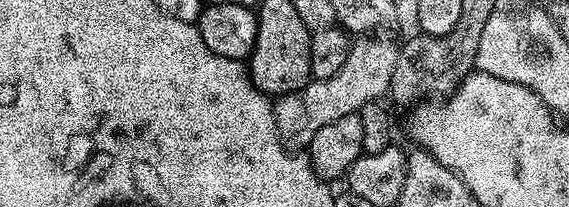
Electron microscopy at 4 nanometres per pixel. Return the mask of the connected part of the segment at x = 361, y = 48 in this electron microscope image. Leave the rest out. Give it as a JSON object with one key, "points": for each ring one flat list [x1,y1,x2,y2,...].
{"points":[[362,37,351,42,348,57,336,77,311,78,301,91,280,95,273,100,276,129,283,144,298,149,309,148,312,137,316,137,324,125,337,121,340,117,357,115,364,105,381,100,389,92,399,44,382,38,386,37]]}

